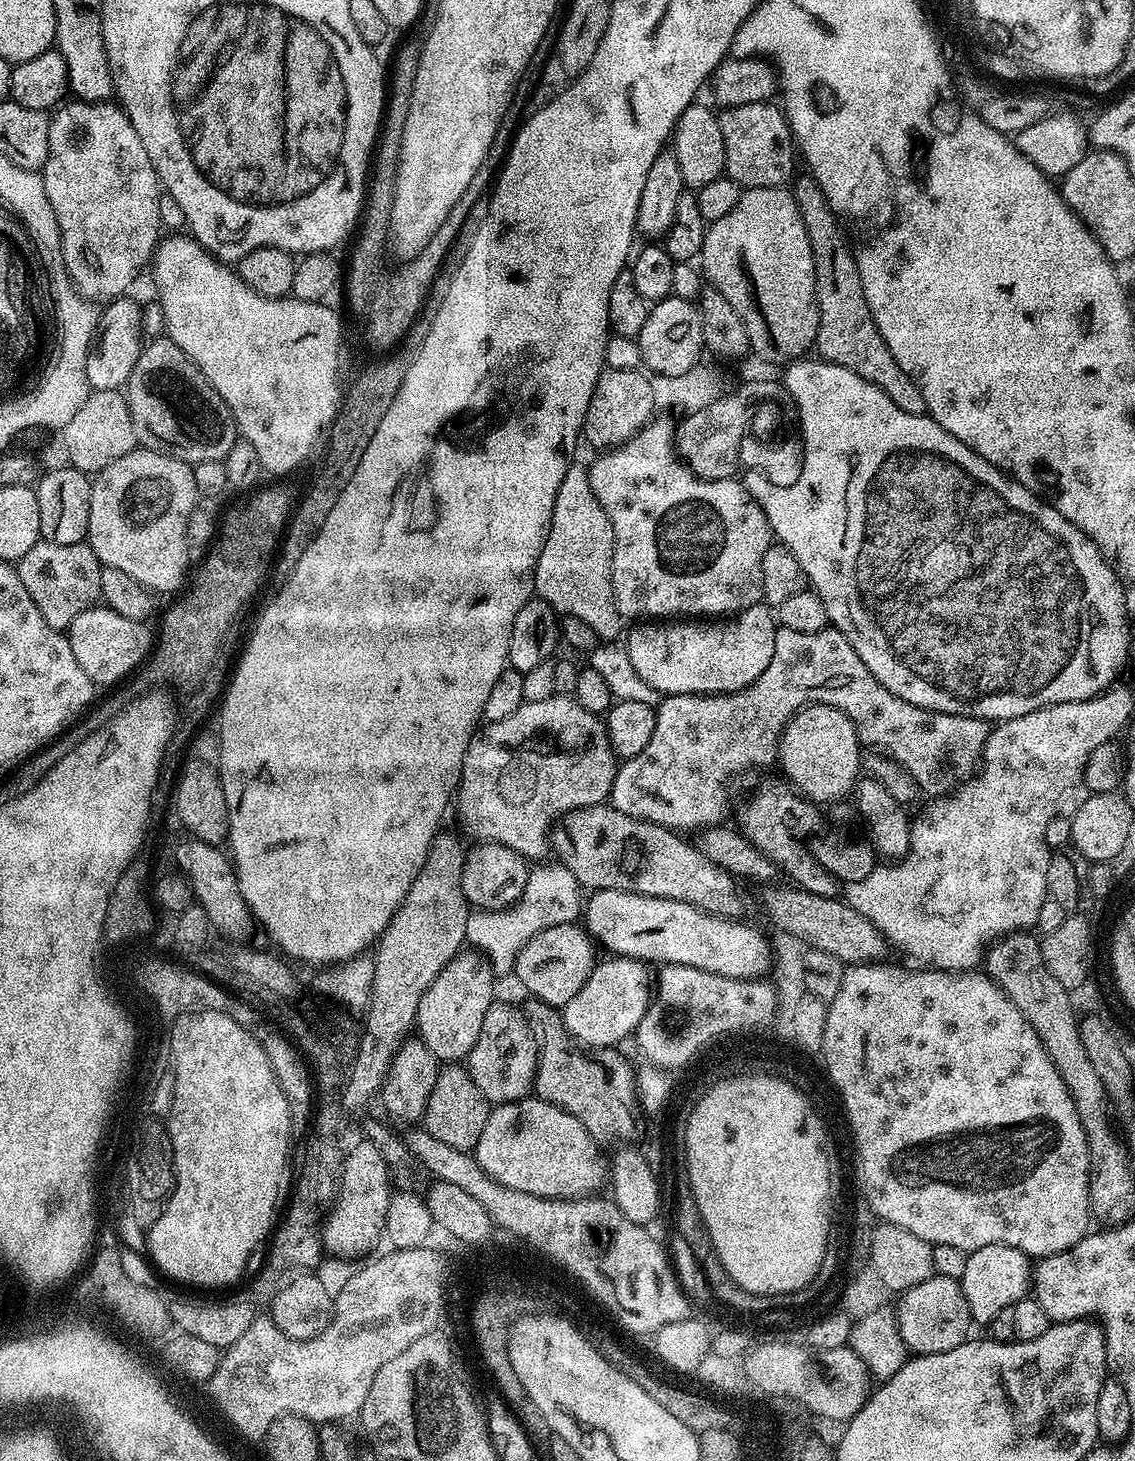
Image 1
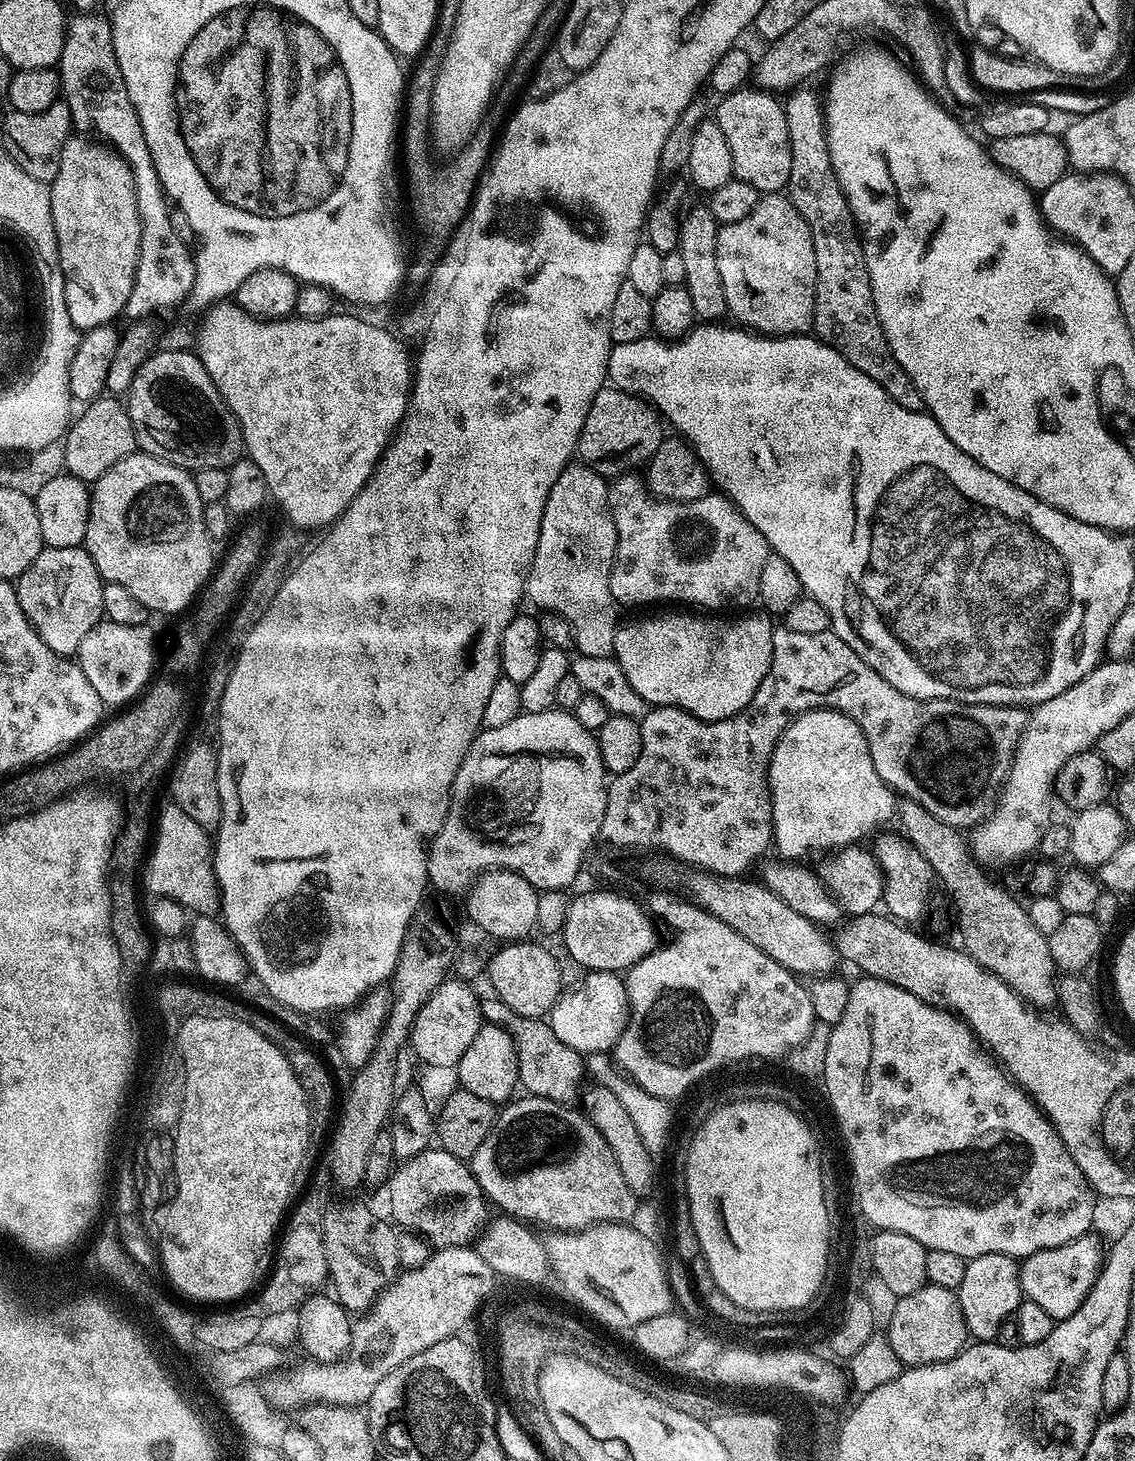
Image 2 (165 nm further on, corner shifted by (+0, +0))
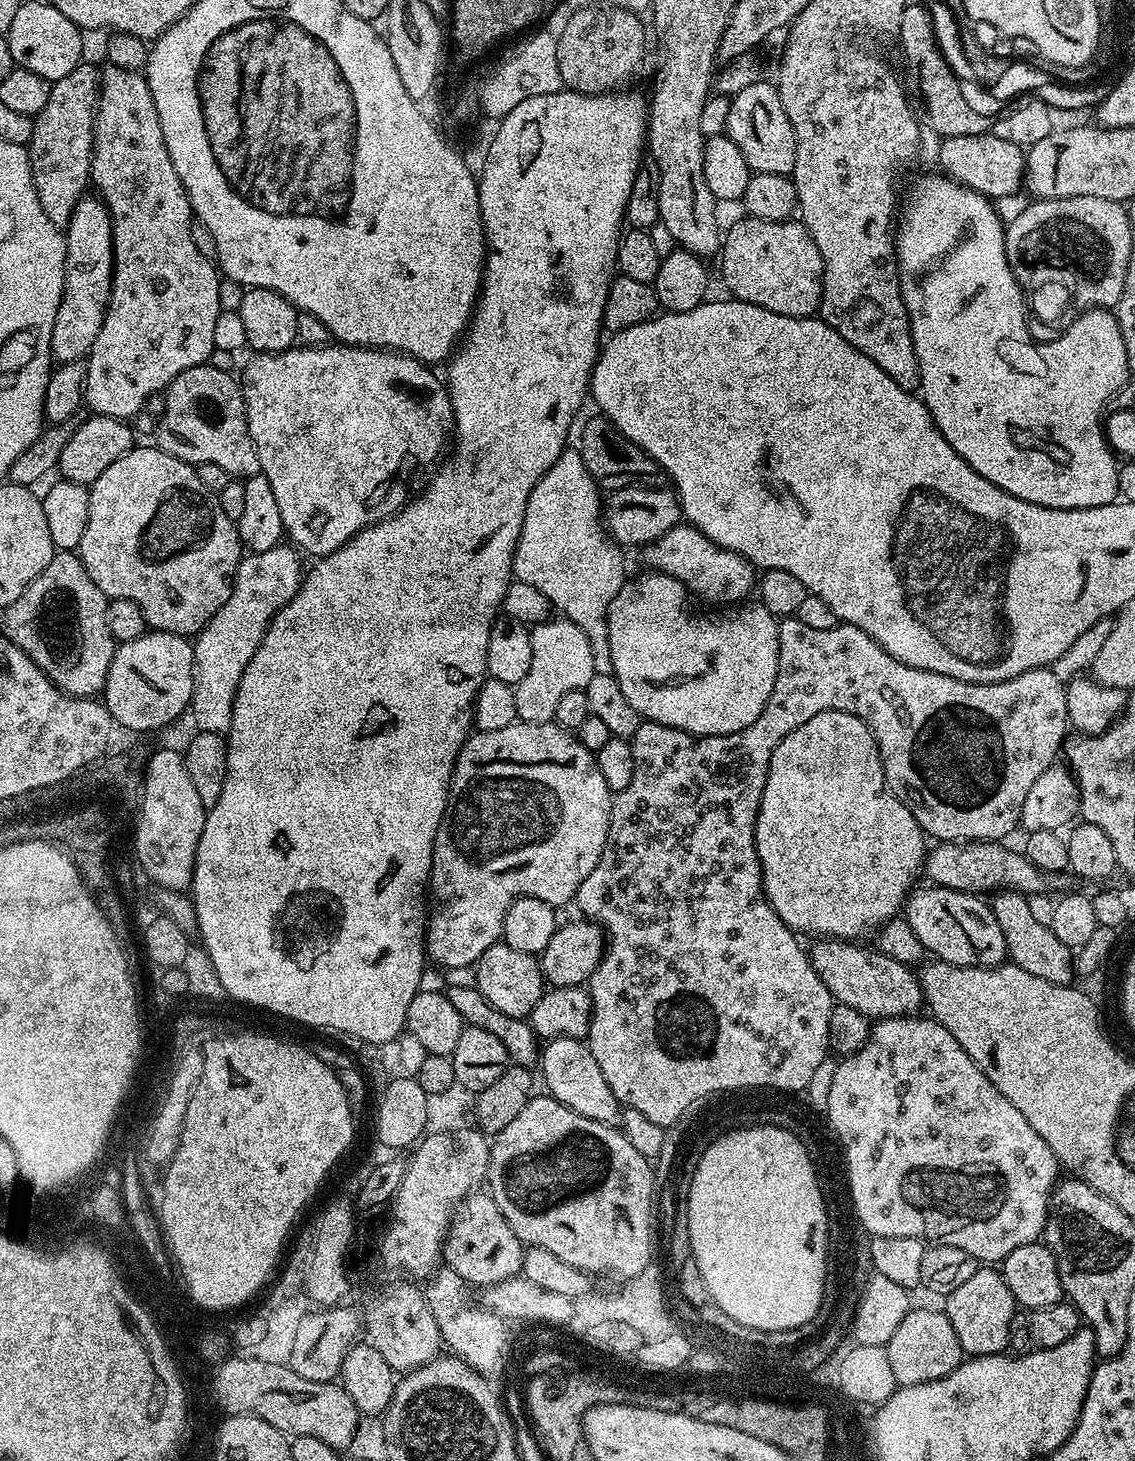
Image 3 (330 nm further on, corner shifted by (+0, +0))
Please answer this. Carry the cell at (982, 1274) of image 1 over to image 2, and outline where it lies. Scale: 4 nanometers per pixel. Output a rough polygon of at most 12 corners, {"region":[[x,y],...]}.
{"region":[[969,1260],[958,1295],[969,1337],[995,1341],[1022,1299],[1020,1264]]}

